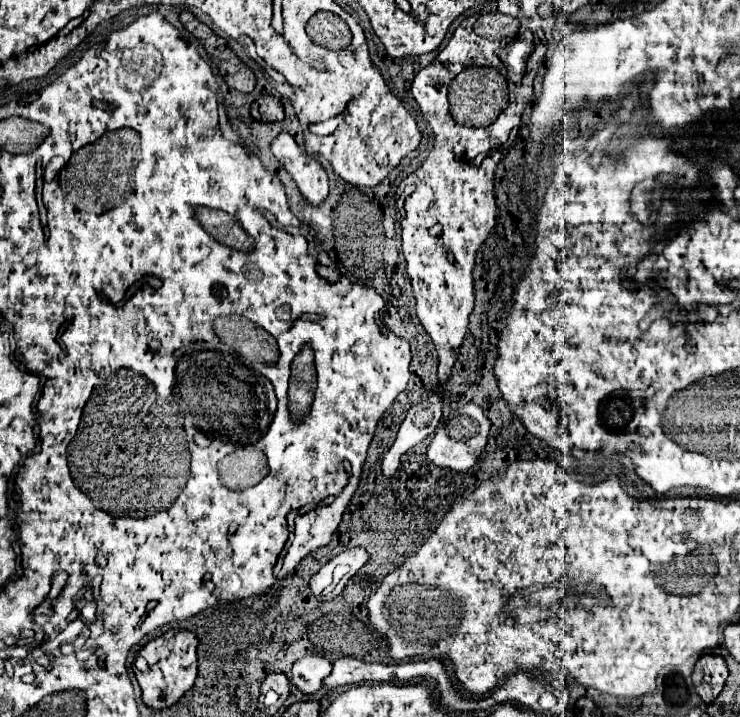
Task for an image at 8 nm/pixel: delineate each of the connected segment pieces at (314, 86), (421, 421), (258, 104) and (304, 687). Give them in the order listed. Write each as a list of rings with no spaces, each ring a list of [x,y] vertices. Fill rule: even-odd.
[[[348,14],[348,17],[340,17],[343,19],[350,31],[352,31],[352,43],[342,49],[342,51],[332,51],[332,49],[324,49],[318,45],[304,45],[302,47],[302,59],[298,61],[288,61],[286,67],[286,81],[290,85],[300,87],[296,93],[296,113],[304,131],[304,145],[308,155],[322,155],[330,161],[330,165],[334,167],[334,171],[350,185],[356,187],[376,187],[398,163],[404,155],[408,155],[410,151],[414,151],[420,145],[420,129],[416,125],[416,121],[412,119],[412,115],[404,109],[404,105],[390,93],[388,85],[384,83],[380,71],[376,69],[376,65],[370,61],[368,55],[368,45],[366,45],[366,37],[363,29],[356,19]],[[348,107],[348,113],[344,117],[344,121],[340,123],[340,127],[334,131],[334,135],[328,137],[316,137],[308,131],[308,123],[320,123],[326,121],[330,117],[340,115],[344,109]]]
[[[408,411],[404,417],[394,445],[388,449],[382,461],[384,477],[392,477],[400,465],[400,457],[414,445],[418,445],[426,435],[430,435],[440,423],[442,411]]]
[[[262,95],[260,99],[256,99],[252,103],[252,115],[258,121],[272,123],[272,121],[282,121],[284,119],[284,109],[282,109],[280,99],[276,99],[274,95]]]
[[[306,655],[302,659],[298,659],[292,667],[292,685],[306,693],[312,695],[320,689],[322,679],[332,671],[332,665],[328,659],[320,657],[320,655]]]

